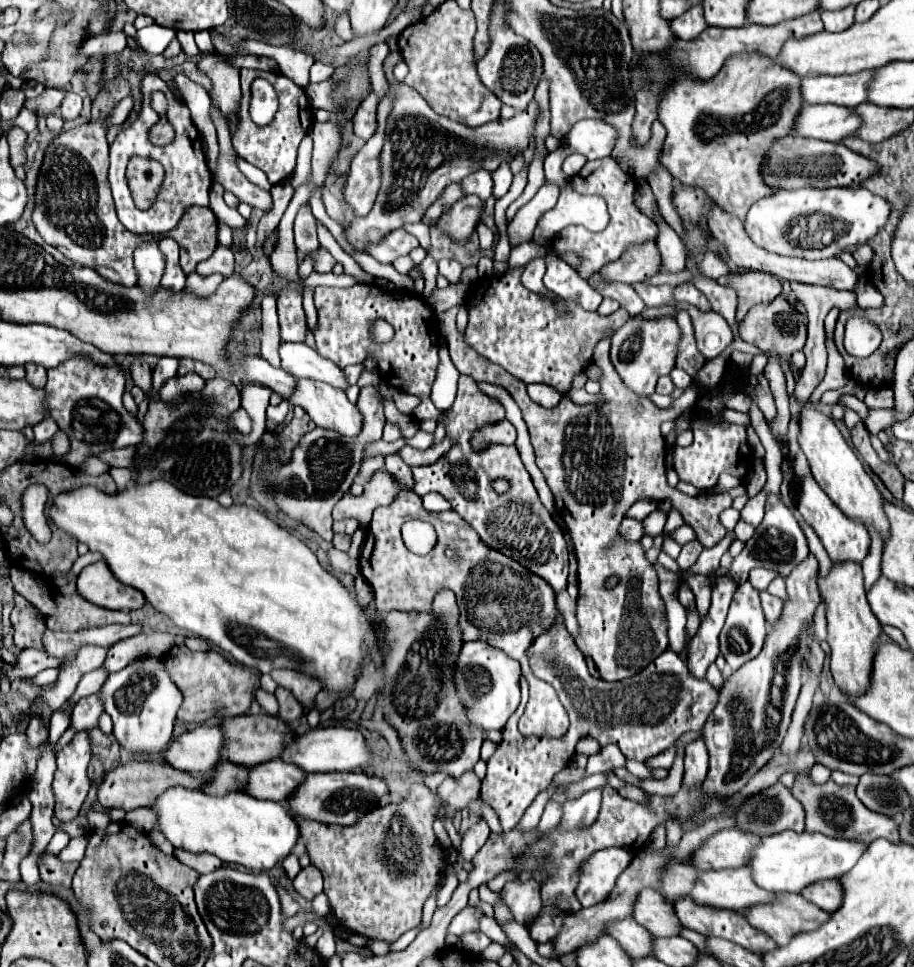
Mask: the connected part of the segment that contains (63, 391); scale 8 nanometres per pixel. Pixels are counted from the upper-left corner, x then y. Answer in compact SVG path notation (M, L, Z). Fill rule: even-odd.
M70 359L56 369L48 371L46 383L46 405L50 417L70 439L70 453L66 455L68 465L78 465L86 457L92 457L106 449L138 445L144 437L142 425L124 409L124 373L120 365L96 367L84 359Z

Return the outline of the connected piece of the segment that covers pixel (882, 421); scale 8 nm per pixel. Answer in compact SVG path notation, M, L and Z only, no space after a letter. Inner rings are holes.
M870 409L870 415L868 415L868 419L866 419L866 427L868 427L868 431L870 433L878 433L878 431L882 431L882 429L886 429L888 425L892 425L896 421L896 413L894 413L894 409L890 409L890 411L884 411L884 409Z

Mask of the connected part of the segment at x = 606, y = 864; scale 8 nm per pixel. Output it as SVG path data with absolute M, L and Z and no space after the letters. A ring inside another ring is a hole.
M608 847L596 851L588 861L580 867L580 883L576 889L576 897L582 907L592 907L606 899L606 895L614 889L618 875L630 865L632 855L620 847Z

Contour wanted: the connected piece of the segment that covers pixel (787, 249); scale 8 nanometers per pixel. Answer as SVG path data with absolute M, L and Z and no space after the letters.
M864 187L832 189L796 189L778 191L772 197L756 201L744 221L744 229L754 243L766 251L802 259L838 257L842 251L854 253L866 245L888 221L890 203Z

